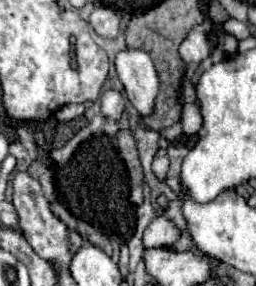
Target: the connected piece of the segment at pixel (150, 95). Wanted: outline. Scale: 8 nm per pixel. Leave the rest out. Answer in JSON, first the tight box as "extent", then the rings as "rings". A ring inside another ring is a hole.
{"extent":[116,50,160,116],"rings":[[[124,50],[116,56],[116,72],[134,108],[142,116],[152,114],[160,86],[152,58],[146,52]]]}

